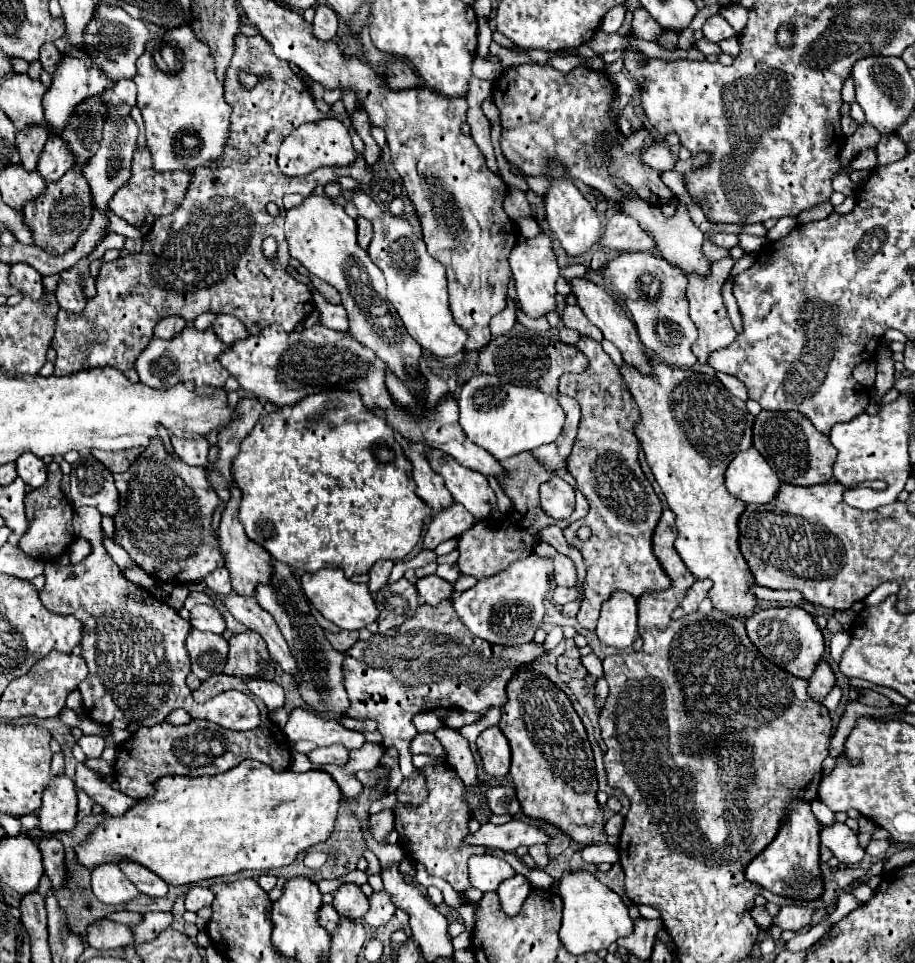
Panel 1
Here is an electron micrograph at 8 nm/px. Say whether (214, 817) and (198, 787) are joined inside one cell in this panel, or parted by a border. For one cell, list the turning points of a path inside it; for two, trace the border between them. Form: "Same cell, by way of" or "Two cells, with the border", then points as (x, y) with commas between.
Same cell, by way of (204, 802)

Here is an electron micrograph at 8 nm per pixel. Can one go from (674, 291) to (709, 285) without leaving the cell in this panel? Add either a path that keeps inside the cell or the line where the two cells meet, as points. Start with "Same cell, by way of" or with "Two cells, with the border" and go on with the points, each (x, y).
Two cells, with the border (683, 270), (683, 273), (687, 276), (686, 296), (688, 299), (689, 315), (698, 329), (697, 340), (692, 346), (693, 353), (697, 356), (698, 362)

